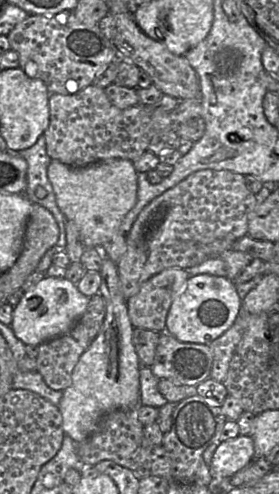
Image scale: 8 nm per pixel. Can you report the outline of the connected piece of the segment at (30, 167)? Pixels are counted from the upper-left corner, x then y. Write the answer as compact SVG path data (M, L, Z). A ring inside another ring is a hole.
M41 134L32 146L18 151L18 155L27 162L27 184L24 195L38 202L38 198L35 195L35 190L38 186L45 187L47 192L53 191L52 185L47 177L47 168L52 159L46 152L44 135Z

